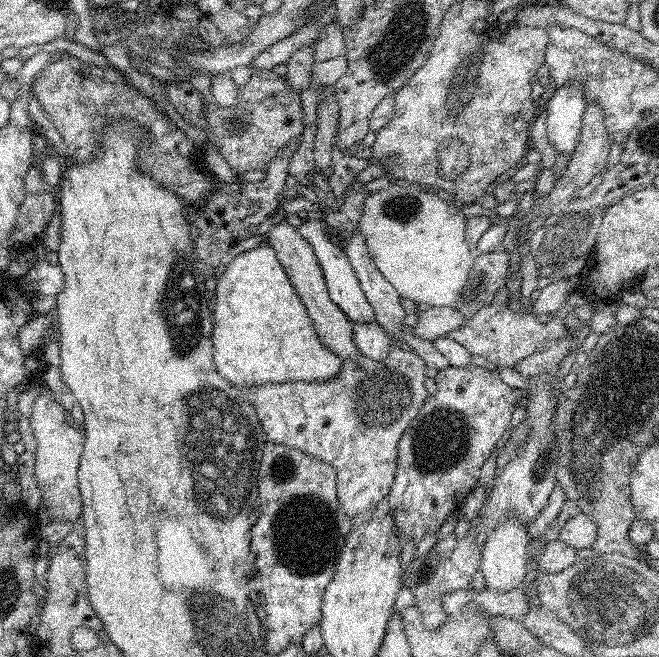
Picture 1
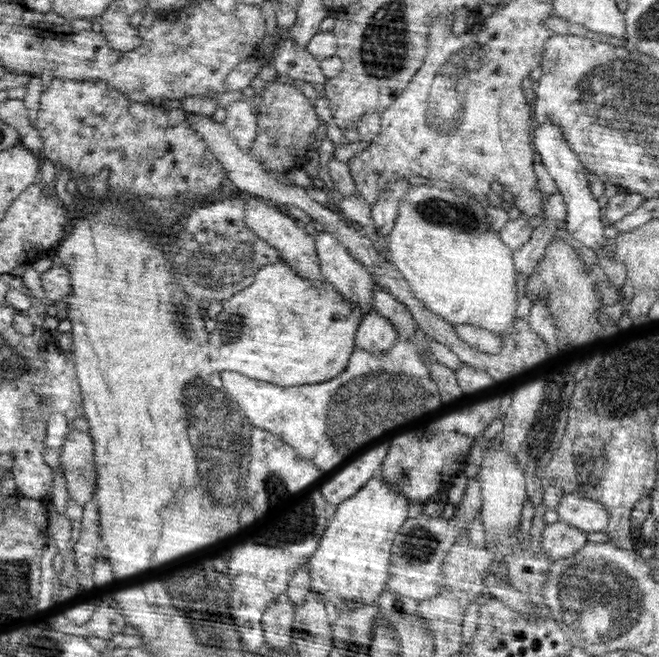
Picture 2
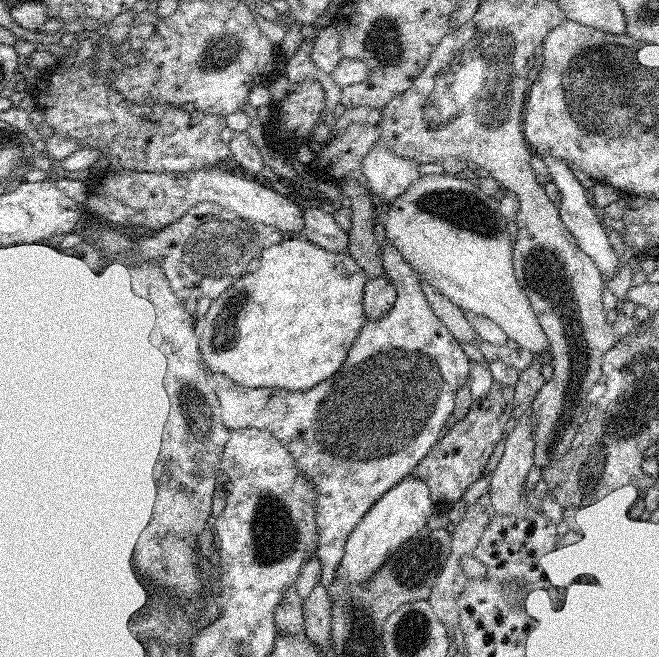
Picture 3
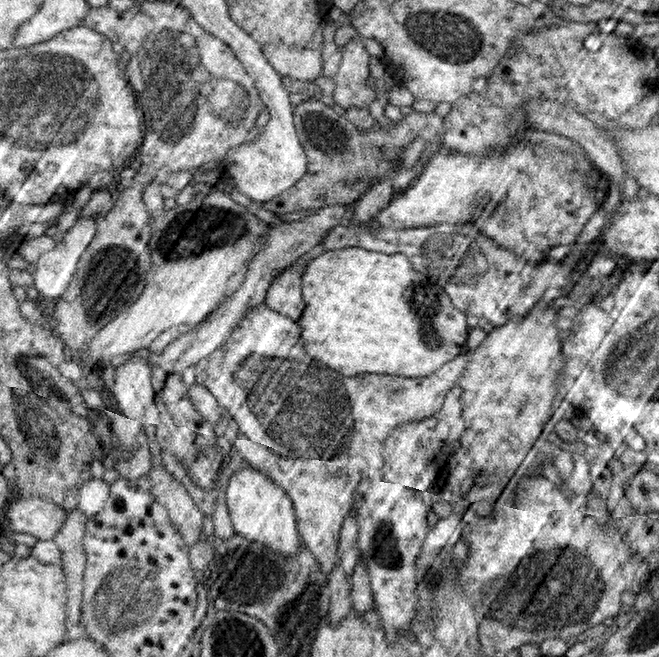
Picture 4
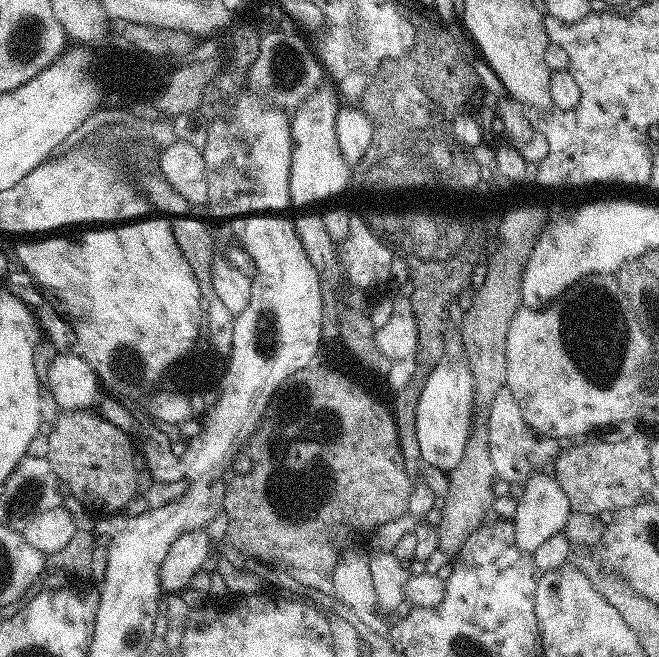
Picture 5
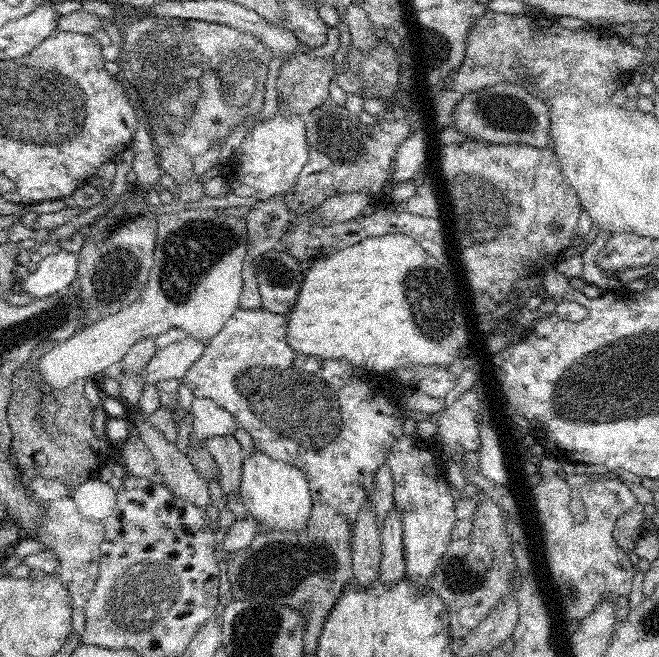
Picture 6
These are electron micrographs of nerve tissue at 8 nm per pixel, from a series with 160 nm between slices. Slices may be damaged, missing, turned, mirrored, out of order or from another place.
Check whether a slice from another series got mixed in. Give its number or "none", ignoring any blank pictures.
5

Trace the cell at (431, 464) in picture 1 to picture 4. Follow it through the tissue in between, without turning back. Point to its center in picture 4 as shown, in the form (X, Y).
(176, 434)

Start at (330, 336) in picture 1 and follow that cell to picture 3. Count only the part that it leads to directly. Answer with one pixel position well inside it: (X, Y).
(151, 200)

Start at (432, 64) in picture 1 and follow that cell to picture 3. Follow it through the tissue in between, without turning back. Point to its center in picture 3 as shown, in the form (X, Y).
(469, 105)

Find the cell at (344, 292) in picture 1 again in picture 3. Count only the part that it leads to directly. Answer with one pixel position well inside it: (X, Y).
(322, 230)

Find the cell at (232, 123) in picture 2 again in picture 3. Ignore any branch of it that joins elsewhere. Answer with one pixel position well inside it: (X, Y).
(244, 152)

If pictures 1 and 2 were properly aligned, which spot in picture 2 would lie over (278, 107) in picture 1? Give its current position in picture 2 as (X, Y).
(279, 106)

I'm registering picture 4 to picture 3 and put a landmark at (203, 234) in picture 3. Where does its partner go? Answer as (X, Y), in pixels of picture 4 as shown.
(470, 244)

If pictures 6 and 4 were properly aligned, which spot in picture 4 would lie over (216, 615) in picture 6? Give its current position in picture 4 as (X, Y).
(198, 623)

